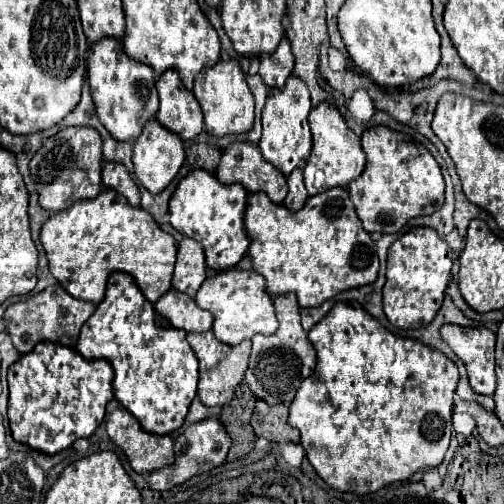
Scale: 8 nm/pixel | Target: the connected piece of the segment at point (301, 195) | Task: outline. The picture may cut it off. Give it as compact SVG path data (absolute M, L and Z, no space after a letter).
M295 169L289 177L287 177L287 185L289 185L289 193L285 197L285 207L291 211L299 211L299 207L305 205L307 201L307 189L303 185L303 171Z

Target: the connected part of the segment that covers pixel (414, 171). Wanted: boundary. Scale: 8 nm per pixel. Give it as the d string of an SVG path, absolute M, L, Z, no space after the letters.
M383 125L367 129L361 137L361 147L367 155L367 167L357 179L353 179L349 183L349 197L355 205L357 217L361 219L363 227L369 233L397 233L409 219L419 217L419 215L431 215L443 205L443 201L445 201L445 181L443 181L439 163L435 161L435 157L429 151L419 155L417 147L413 143L409 143L403 133L391 131Z

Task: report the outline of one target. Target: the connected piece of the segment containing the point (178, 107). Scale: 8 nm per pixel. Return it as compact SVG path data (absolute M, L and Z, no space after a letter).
M173 69L165 71L155 87L159 93L157 121L183 141L195 139L203 131L203 113L191 91L183 87L179 73Z

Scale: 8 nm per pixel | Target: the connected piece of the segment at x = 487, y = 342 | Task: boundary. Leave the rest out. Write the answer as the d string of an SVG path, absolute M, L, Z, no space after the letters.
M441 327L443 341L465 363L475 393L493 395L497 387L495 375L495 333L487 327Z

